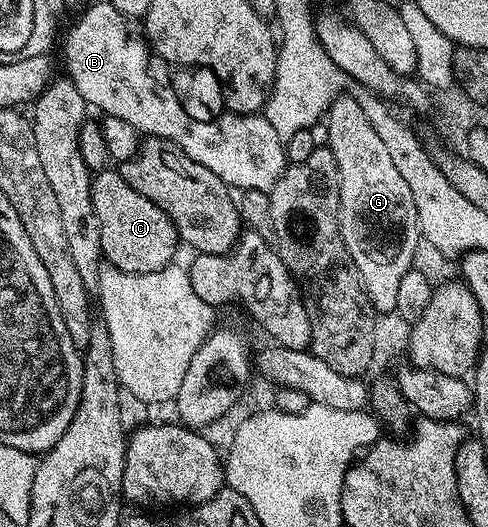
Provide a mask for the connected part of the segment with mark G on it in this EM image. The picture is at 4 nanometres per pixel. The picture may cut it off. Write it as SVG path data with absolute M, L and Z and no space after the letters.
M335 98L327 112L326 123L329 128L327 145L338 164L340 235L344 246L372 309L395 311L398 280L413 269L416 245L422 242L410 184L402 180L386 144L382 144L378 132L374 132L374 124L370 124L356 98Z

